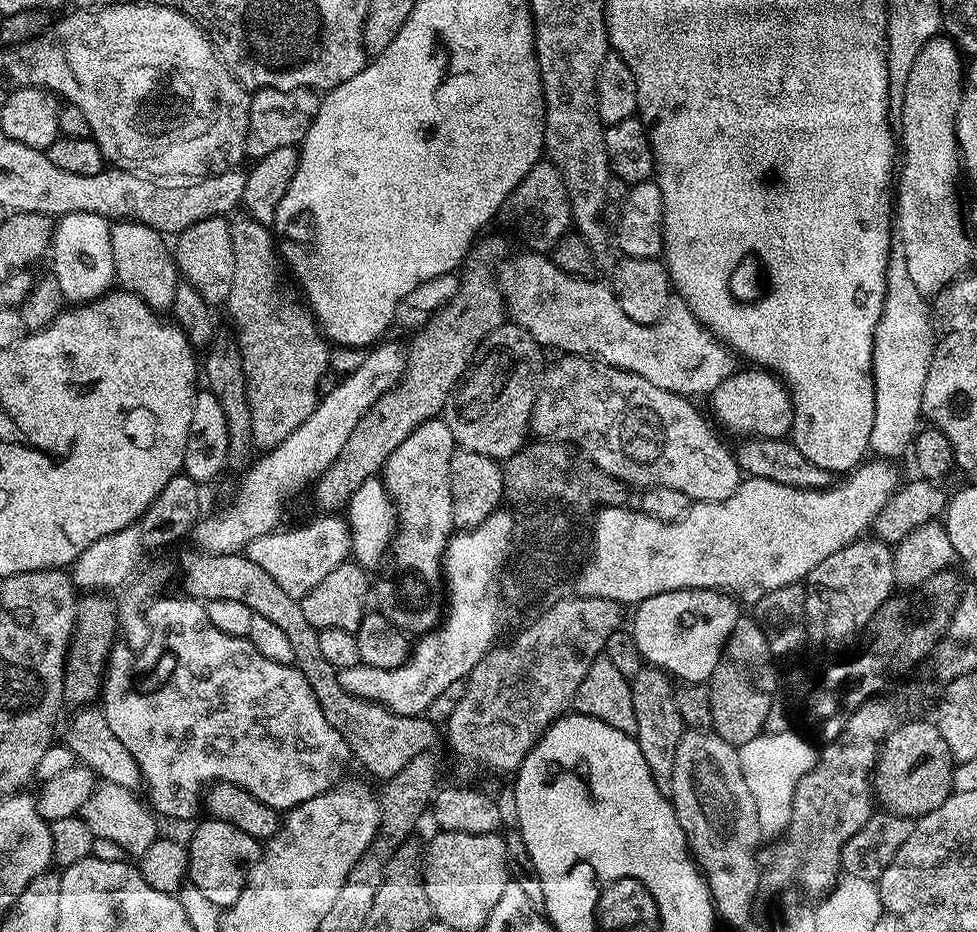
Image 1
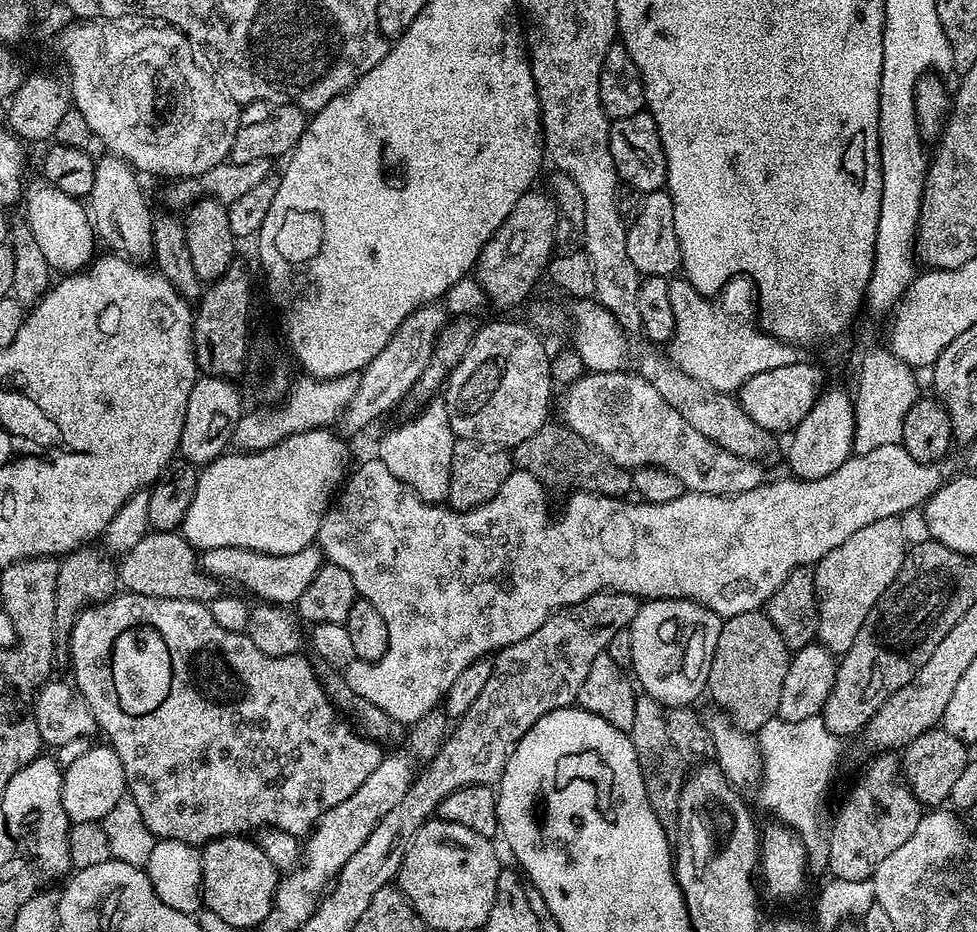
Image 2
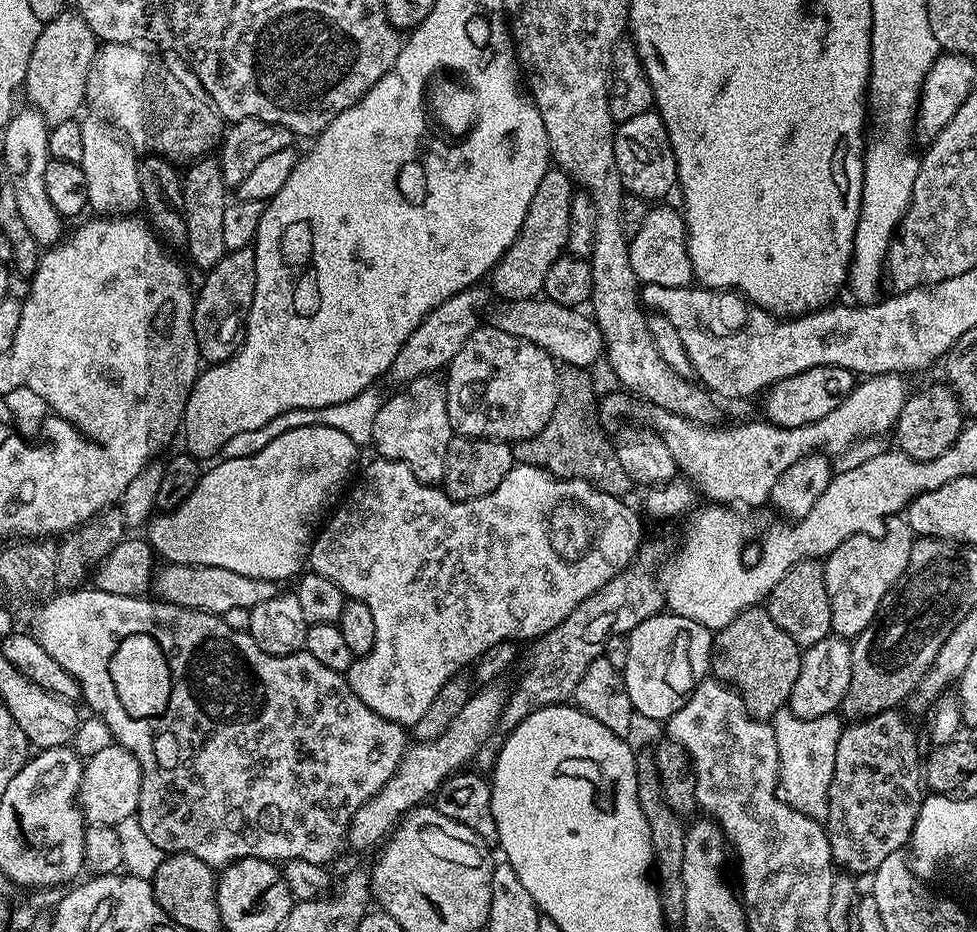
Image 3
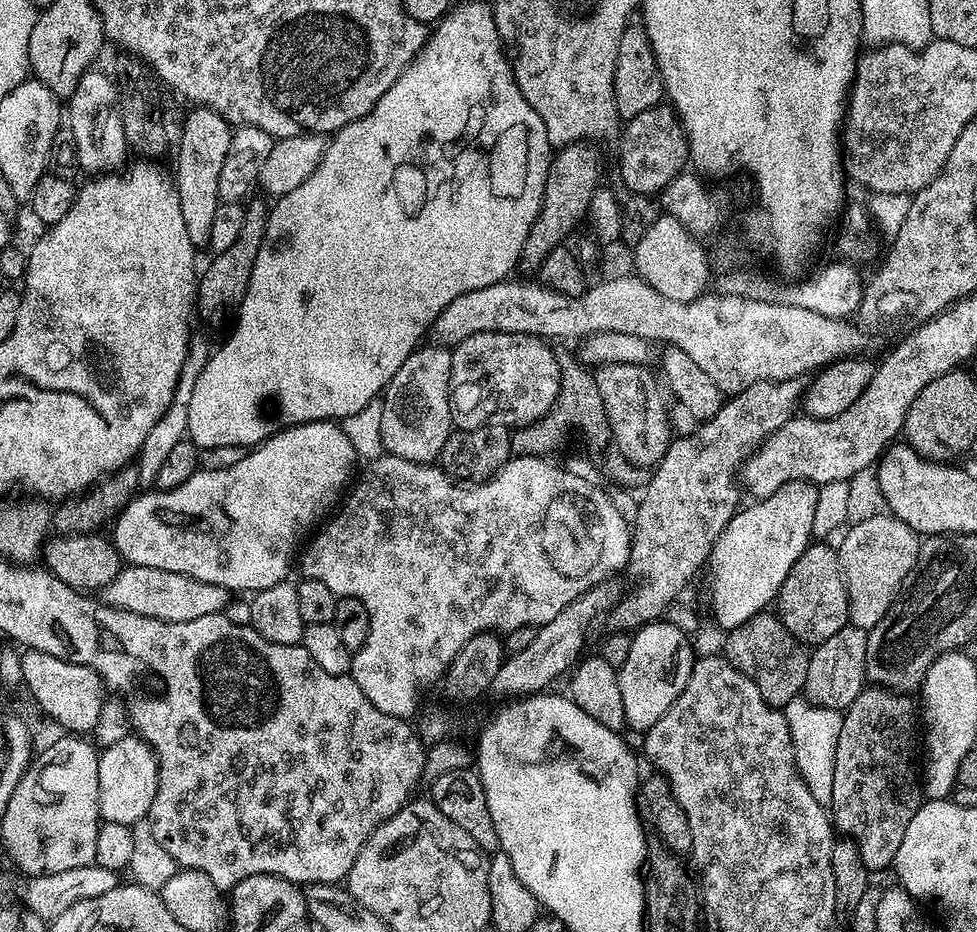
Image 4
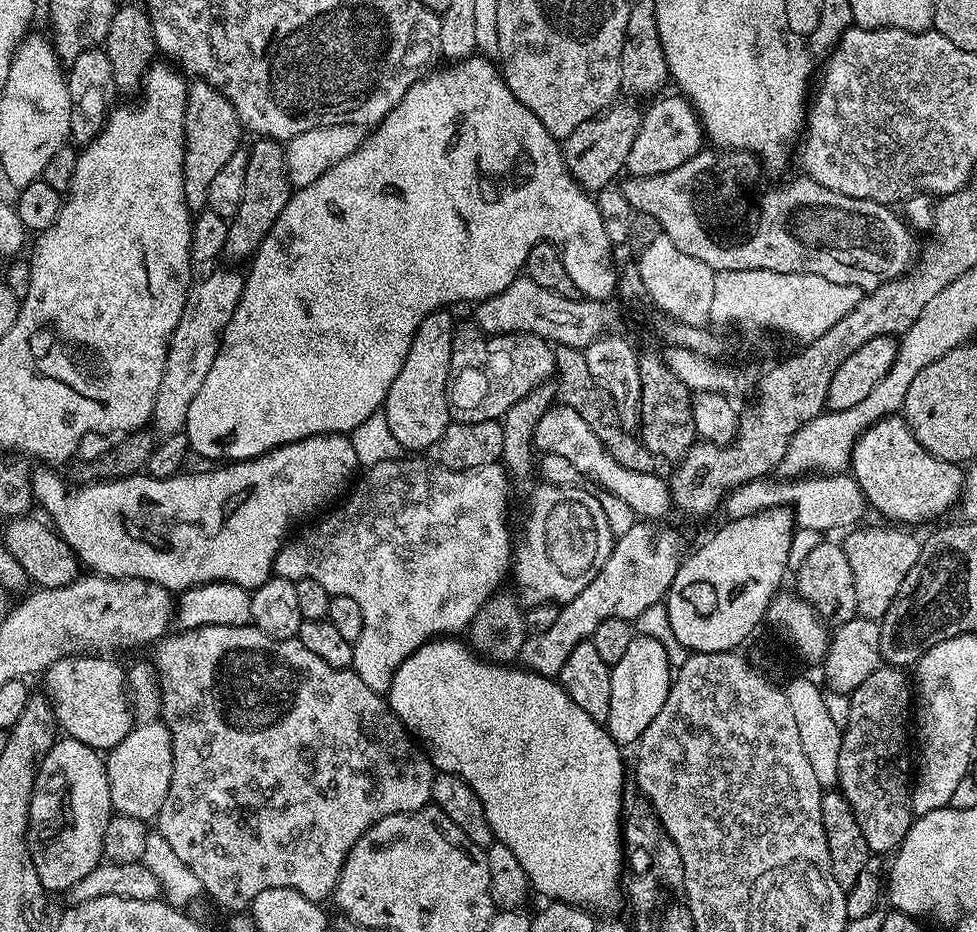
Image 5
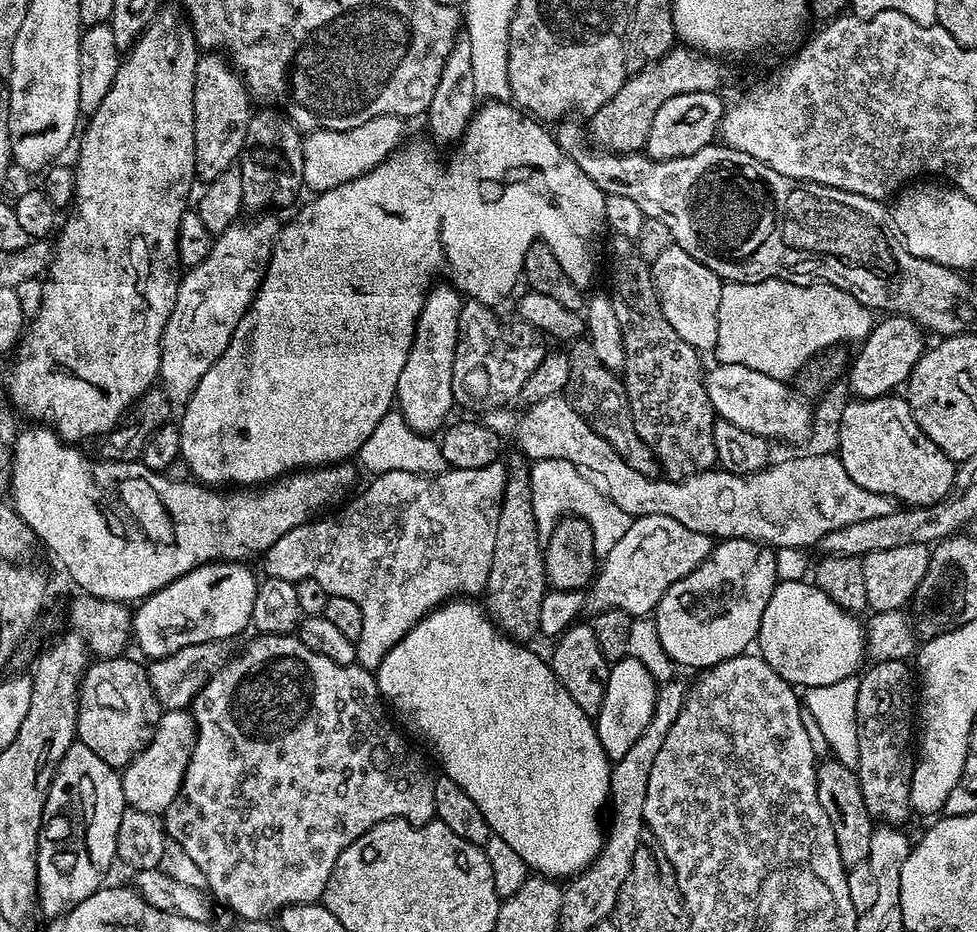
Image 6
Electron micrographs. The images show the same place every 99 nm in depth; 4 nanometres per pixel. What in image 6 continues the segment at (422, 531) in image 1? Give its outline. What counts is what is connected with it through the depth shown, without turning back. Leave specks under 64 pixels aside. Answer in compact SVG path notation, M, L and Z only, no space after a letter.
M433 283L424 299L422 314L418 314L410 354L406 354L406 366L402 366L402 374L398 378L395 399L398 411L404 415L410 430L423 436L439 433L449 419L448 411L454 408L452 371L458 342L458 314L462 314L463 305L461 293L451 284Z

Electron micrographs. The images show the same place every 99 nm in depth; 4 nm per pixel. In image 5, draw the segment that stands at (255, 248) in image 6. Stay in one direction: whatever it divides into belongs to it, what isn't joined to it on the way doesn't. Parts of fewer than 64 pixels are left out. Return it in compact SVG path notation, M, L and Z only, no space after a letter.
M215 268L211 269L213 272L209 276L204 276L201 280L199 277L189 288L182 318L178 318L178 326L174 326L168 338L166 366L162 370L162 383L158 386L158 398L154 398L150 421L151 427L161 437L184 431L186 414L190 414L190 402L194 402L202 382L206 382L210 366L214 366L214 358L220 349L220 339L224 336L224 327L230 322L244 289L243 271Z

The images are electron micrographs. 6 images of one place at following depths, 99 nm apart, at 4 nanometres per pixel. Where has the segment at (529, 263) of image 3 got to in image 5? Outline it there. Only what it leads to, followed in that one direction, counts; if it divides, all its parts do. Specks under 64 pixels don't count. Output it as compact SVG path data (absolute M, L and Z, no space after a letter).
M613 103L612 107L579 124L562 142L564 165L568 168L573 180L589 194L595 194L602 188L607 188L619 172L625 171L630 154L630 146L634 146L634 138L638 138L641 109L635 108L635 103Z

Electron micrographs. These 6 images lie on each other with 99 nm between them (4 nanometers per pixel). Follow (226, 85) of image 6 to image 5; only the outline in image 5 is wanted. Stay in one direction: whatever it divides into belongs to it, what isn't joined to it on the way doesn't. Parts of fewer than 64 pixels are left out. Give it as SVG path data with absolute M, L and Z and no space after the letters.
M196 78L189 83L186 94L186 118L184 119L184 193L189 209L200 210L207 205L210 182L230 162L235 152L241 151L240 132L242 125L234 106L214 86L210 86L204 80Z

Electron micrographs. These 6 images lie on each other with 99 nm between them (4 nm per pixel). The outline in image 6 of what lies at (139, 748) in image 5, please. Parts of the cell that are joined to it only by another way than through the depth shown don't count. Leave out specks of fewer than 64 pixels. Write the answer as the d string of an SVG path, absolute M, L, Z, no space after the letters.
M178 709L161 711L159 720L155 721L151 729L150 739L122 770L120 781L125 805L143 812L162 814L166 811L170 802L174 802L174 798L180 792L195 741L196 724L192 720L191 711Z

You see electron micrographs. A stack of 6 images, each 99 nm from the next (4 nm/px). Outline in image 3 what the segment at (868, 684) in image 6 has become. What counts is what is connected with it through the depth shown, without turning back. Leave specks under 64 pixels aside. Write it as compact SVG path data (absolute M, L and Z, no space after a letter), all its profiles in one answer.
M900 710L879 712L873 716L867 716L865 720L849 723L838 738L833 778L830 780L826 831L828 841L830 842L830 854L832 855L833 865L845 873L875 872L878 866L882 866L882 862L886 862L886 858L890 858L890 854L901 851L912 839L912 831L916 825L916 819L920 813L920 804L924 801L925 793L923 791L920 792L920 788L922 789L922 752L920 756L920 744L916 741L916 732L908 725L907 719L909 720L909 717Z

